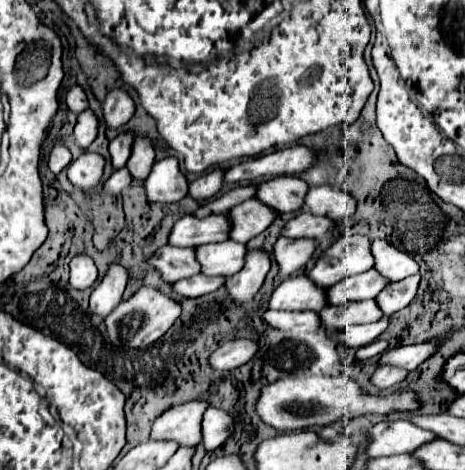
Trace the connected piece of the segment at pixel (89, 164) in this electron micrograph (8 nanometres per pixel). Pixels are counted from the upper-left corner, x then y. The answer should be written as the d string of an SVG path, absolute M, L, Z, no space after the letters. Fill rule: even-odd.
M82 152L80 158L72 160L66 168L68 180L82 190L90 190L92 186L96 186L100 182L104 170L104 158L100 154L94 152Z

